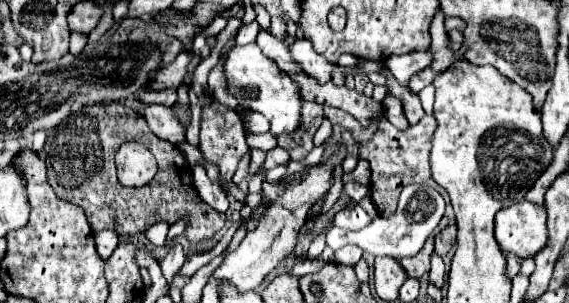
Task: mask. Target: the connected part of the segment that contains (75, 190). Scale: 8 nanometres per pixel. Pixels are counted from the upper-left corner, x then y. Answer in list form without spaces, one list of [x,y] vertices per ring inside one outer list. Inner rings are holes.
[[[95,104],[83,108],[83,112],[67,116],[61,126],[55,128],[47,138],[45,164],[47,182],[55,190],[57,198],[81,206],[95,232],[113,230],[121,236],[131,236],[145,232],[155,222],[173,224],[177,220],[183,220],[183,236],[189,242],[197,244],[209,240],[217,230],[225,226],[225,214],[219,214],[199,198],[191,180],[191,168],[183,152],[169,142],[159,140],[149,130],[145,118],[123,104]],[[129,140],[137,140],[149,146],[149,150],[157,158],[159,170],[157,180],[151,180],[151,196],[145,196],[145,188],[125,188],[117,180],[113,154],[117,152],[117,146],[121,146],[121,142]]]

